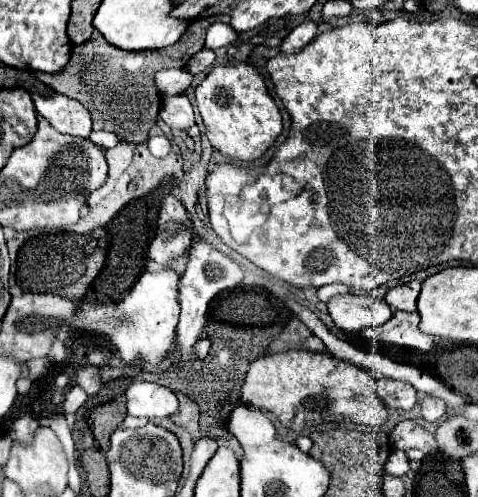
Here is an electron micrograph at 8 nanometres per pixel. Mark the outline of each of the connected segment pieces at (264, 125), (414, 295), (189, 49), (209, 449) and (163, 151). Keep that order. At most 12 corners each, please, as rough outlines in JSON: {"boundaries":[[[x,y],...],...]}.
{"boundaries":[[[226,62],[196,86],[210,144],[256,160],[282,132],[262,74]],[[420,280],[394,286],[384,300],[392,310],[416,312]],[[208,18],[162,50],[104,38],[36,74],[92,114],[94,130],[142,144],[158,120],[154,74],[204,48]],[[200,438],[190,460],[190,478],[200,478],[218,450],[214,438]],[[152,136],[148,148],[156,158],[172,150],[166,136]]]}

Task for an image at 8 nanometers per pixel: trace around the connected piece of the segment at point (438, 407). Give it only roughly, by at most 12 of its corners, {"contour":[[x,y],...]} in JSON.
{"contour":[[424,396],[422,418],[436,422],[446,414],[446,402]]}

